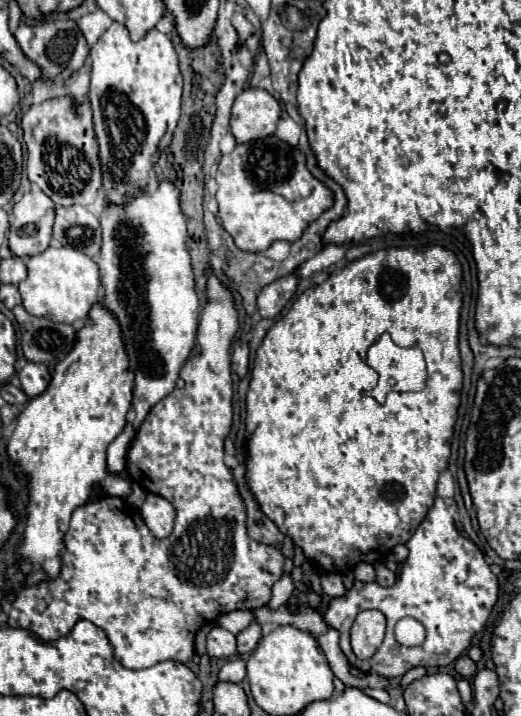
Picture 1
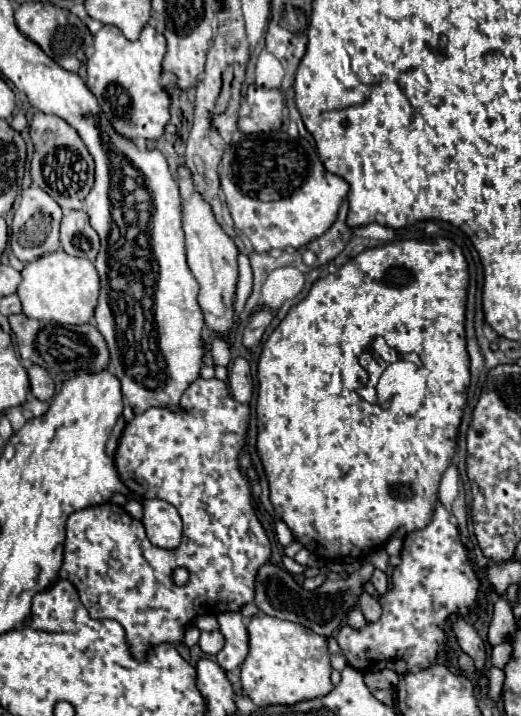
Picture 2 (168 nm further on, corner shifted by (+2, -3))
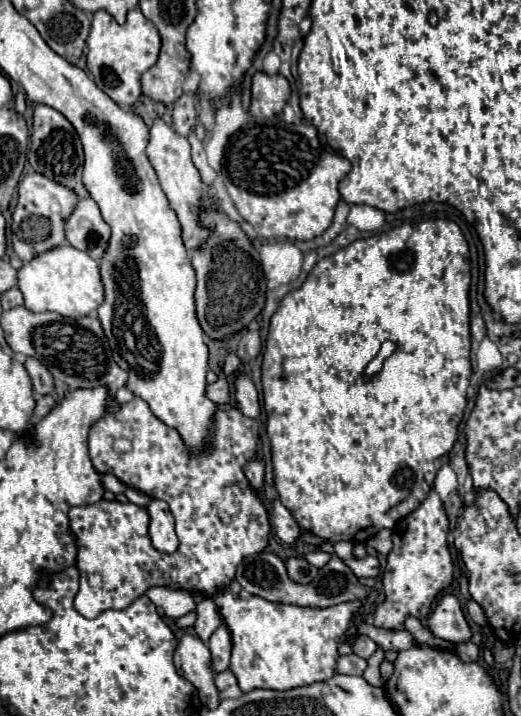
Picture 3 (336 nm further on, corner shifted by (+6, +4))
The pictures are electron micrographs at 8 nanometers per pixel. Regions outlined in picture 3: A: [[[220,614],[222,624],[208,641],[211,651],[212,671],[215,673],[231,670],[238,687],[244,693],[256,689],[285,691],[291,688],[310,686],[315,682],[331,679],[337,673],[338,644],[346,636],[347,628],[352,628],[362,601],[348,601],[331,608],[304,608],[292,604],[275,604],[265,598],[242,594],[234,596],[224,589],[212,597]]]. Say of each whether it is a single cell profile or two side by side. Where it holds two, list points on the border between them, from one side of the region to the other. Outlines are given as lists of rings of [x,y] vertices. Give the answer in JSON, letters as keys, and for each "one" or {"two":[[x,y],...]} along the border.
{"A":{"two":[[222,624],[230,632],[230,669]]}}

